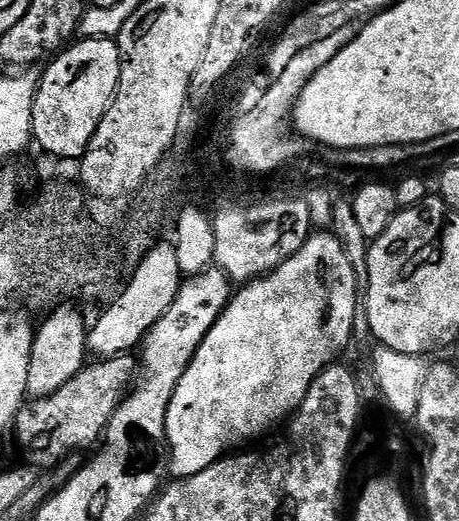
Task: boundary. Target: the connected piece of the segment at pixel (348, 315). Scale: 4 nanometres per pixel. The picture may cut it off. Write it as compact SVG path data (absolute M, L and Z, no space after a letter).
M315 231L308 237L307 242L301 246L297 252L281 262L281 264L265 277L257 277L253 281L248 281L242 286L243 289L234 294L227 306L224 307L223 313L213 323L213 327L205 335L201 347L193 355L185 375L177 383L173 391L173 399L169 403L167 412L167 448L169 450L169 473L172 478L192 477L205 467L220 461L222 457L228 456L229 451L238 450L246 441L251 441L254 437L262 435L266 429L271 429L279 420L290 418L307 397L309 387L319 377L320 371L326 369L328 365L334 365L340 360L339 357L347 349L347 344L353 341L354 331L354 311L361 301L361 290L357 285L353 266L349 263L349 258L345 253L345 247L342 246L338 238L331 231Z

